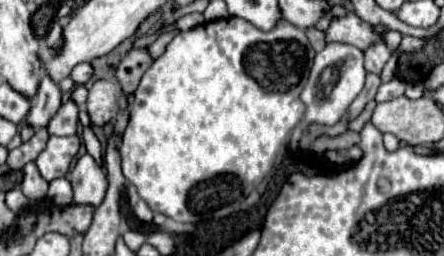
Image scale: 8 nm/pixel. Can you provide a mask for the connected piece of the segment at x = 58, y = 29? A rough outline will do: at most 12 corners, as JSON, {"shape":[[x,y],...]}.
{"shape":[[55,19],[46,36],[46,46],[56,48],[61,43],[62,27]]}

